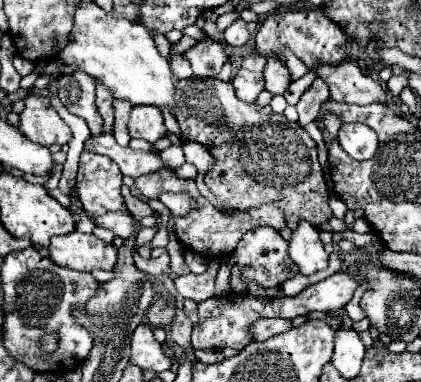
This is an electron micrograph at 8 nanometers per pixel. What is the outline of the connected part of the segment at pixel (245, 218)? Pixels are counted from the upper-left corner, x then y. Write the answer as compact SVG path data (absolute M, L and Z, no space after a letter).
M198 196L194 200L192 212L186 218L176 218L176 236L184 246L202 254L204 258L220 258L220 256L230 256L234 252L234 248L238 246L238 242L242 240L242 236L250 228L258 228L258 226L270 226L280 232L286 226L284 212L270 204L264 204L260 208L252 208L252 210L244 210L244 212L238 212L238 210L224 212L224 210L214 208L204 196Z

